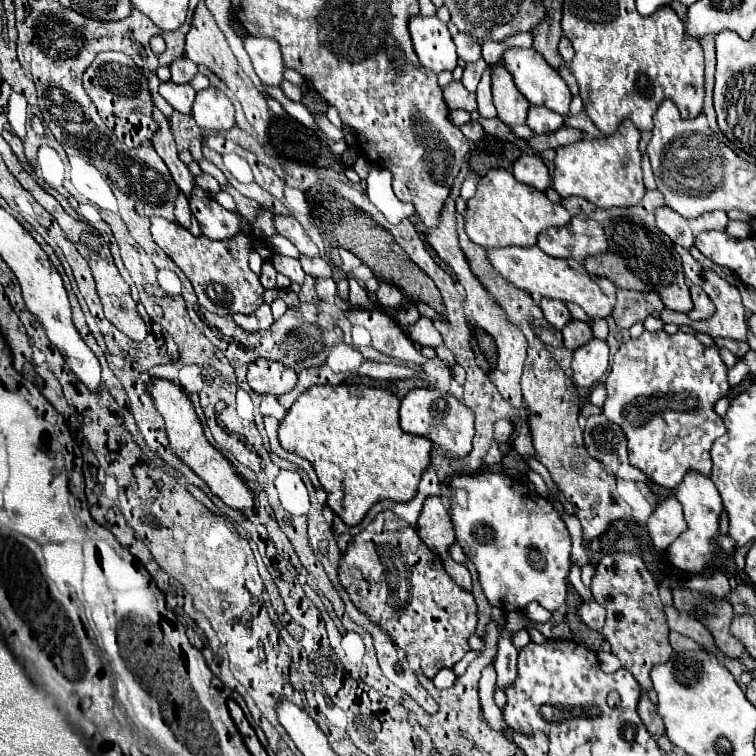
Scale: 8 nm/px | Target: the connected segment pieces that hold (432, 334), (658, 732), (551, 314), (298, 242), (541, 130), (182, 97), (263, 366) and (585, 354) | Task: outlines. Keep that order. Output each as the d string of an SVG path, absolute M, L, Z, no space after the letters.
M420 318L418 322L414 322L412 326L406 328L408 336L412 336L412 342L418 342L420 346L442 346L442 338L440 338L440 332L434 328L432 320L430 318Z
M640 688L642 694L640 694L640 702L638 702L638 716L642 718L644 726L648 728L648 732L652 736L662 736L664 734L664 724L662 724L662 718L658 716L658 710L656 706L652 704L652 700L648 698L648 694L644 692L644 688Z
M542 298L540 308L544 312L544 318L548 320L550 326L554 326L556 330L562 330L568 322L570 322L570 312L566 308L564 302L560 300L552 300L552 298Z
M276 214L274 216L274 228L280 236L288 238L298 250L300 254L306 254L306 256L318 256L324 259L328 258L325 250L324 253L320 253L320 250L312 240L310 236L306 234L306 230L302 228L302 224L292 218L292 216L282 216L282 214Z
M530 106L526 124L536 134L548 134L548 132L558 130L564 124L564 116L548 110L546 106Z
M164 82L160 84L160 94L164 100L178 112L188 114L192 112L194 102L194 88L192 84L176 84L176 82Z
M254 360L248 364L248 384L258 394L280 396L290 392L298 382L298 376L292 368L274 362L274 360Z
M590 338L586 344L574 350L572 358L574 382L578 390L588 390L598 378L602 378L608 370L608 344L606 340Z

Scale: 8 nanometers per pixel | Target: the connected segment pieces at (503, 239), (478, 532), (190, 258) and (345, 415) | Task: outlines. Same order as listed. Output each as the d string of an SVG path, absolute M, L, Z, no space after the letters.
M494 168L480 178L476 194L468 200L466 208L466 234L468 238L484 248L504 246L534 246L536 236L550 226L568 226L572 214L562 206L546 198L544 192L532 190L520 184L512 172Z
M498 472L456 476L450 492L456 542L476 564L482 590L494 608L524 610L528 602L538 602L554 612L564 604L572 542L566 524L546 498Z
M154 216L150 226L154 242L174 260L174 264L186 274L192 282L198 302L214 314L252 314L262 300L264 288L258 276L248 268L248 254L252 240L244 234L236 234L232 240L210 240L206 236L192 236L186 228L176 222Z
M364 384L312 386L300 398L296 398L278 426L282 448L304 456L316 468L318 480L328 492L328 506L348 526L360 524L366 512L380 500L410 502L416 496L422 472L430 466L432 442L428 442L428 438L402 432L398 424L398 408L400 400L384 388L372 388Z

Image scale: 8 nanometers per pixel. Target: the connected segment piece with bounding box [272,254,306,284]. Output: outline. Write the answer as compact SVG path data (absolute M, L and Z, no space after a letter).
M274 254L274 256L272 256L272 264L274 264L274 268L276 268L280 274L288 276L292 282L298 282L298 284L304 282L304 276L306 276L306 274L304 274L304 270L302 270L302 266L300 266L298 260L294 260L294 258L284 258L284 256Z

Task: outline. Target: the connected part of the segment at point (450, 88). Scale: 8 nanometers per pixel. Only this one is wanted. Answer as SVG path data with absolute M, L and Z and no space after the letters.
M452 80L444 88L444 100L450 110L456 110L456 108L462 108L466 112L476 110L476 96L472 92L468 92L460 80Z

